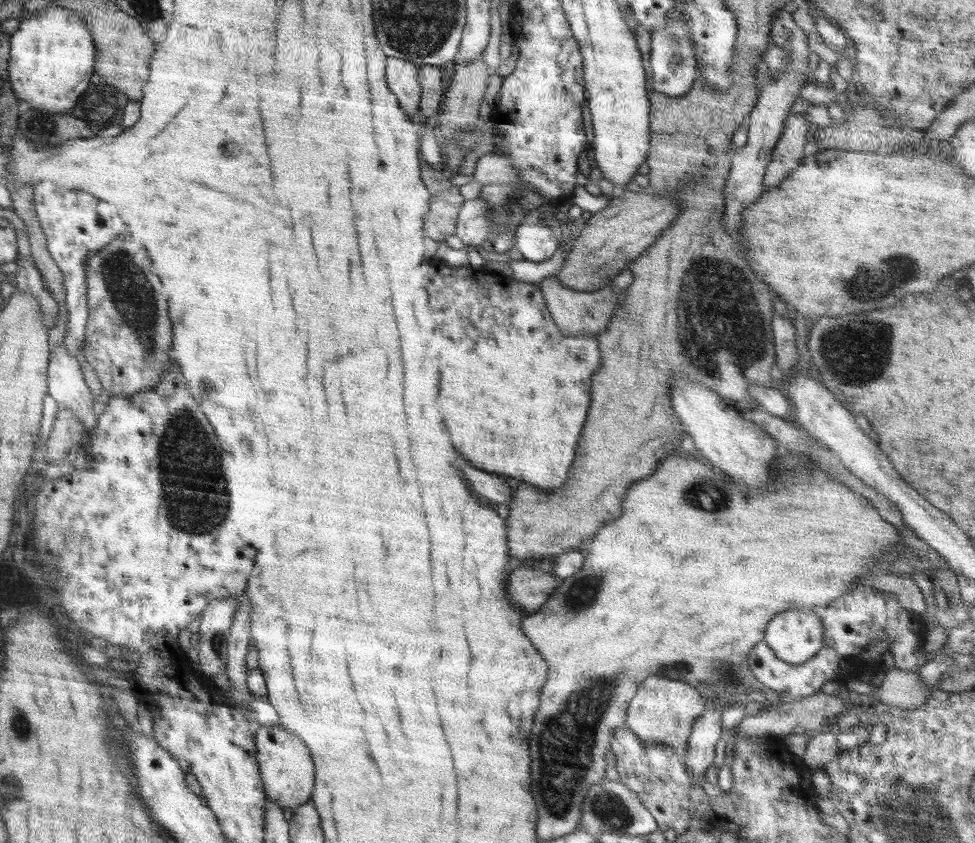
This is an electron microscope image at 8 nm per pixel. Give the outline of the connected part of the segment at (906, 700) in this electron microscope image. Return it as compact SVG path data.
M892 668L885 673L882 683L875 686L876 691L871 695L873 704L885 703L908 711L918 709L938 689L934 685L926 685L920 674L920 670Z

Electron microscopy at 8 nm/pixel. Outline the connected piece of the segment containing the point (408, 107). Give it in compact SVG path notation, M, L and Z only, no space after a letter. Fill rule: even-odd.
M389 57L386 62L386 84L397 96L400 108L410 115L420 113L418 66L414 63Z

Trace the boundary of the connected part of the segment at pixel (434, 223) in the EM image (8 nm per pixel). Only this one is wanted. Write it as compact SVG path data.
M422 161L422 180L431 194L430 210L425 216L423 236L441 242L455 235L458 212L463 204L458 186L451 183L450 175L440 167Z

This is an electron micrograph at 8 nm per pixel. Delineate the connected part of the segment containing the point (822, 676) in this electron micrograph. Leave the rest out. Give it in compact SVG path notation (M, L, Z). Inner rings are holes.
M762 640L752 647L748 655L748 666L756 680L779 693L780 703L788 703L821 692L822 685L828 681L839 682L843 678L857 678L858 674L863 672L871 674L881 670L881 658L870 661L864 658L867 647L853 656L839 656L834 648L824 646L810 660L802 664L790 664L780 660L772 648Z

